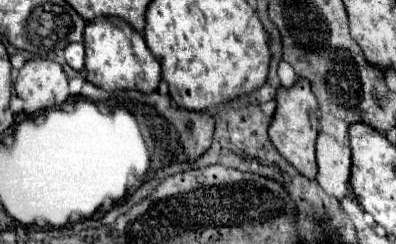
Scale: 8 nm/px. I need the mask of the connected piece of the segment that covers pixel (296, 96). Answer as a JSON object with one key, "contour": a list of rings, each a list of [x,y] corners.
{"contour":[[[300,79],[298,83],[294,83],[288,89],[278,87],[278,91],[276,91],[276,113],[272,117],[268,135],[270,135],[270,141],[274,143],[274,147],[278,149],[278,153],[292,167],[296,167],[302,175],[314,179],[318,175],[318,167],[316,167],[318,125],[316,125],[316,129],[312,127],[310,111],[316,111],[318,113],[318,103],[316,103],[316,97],[314,97],[314,93],[310,89],[310,83],[306,79]]]}

